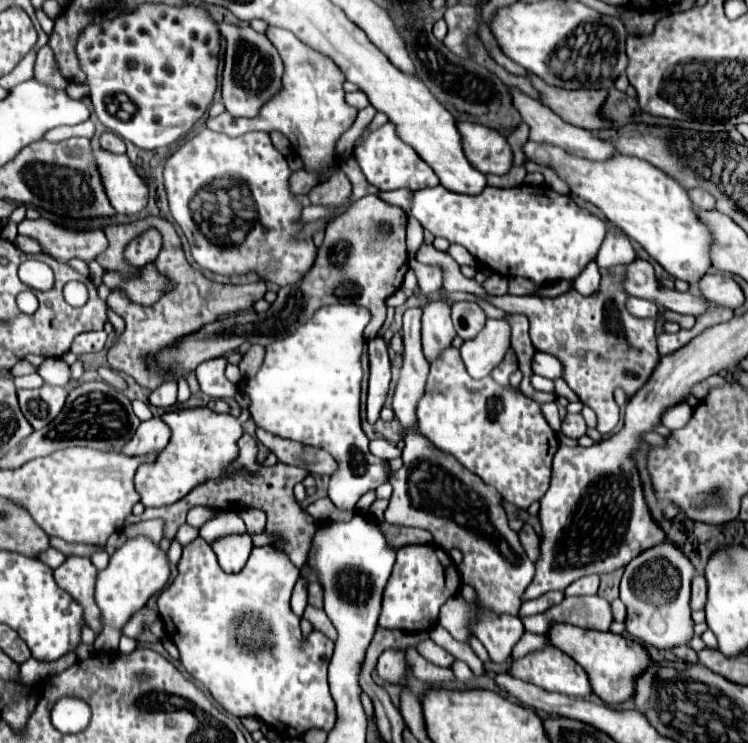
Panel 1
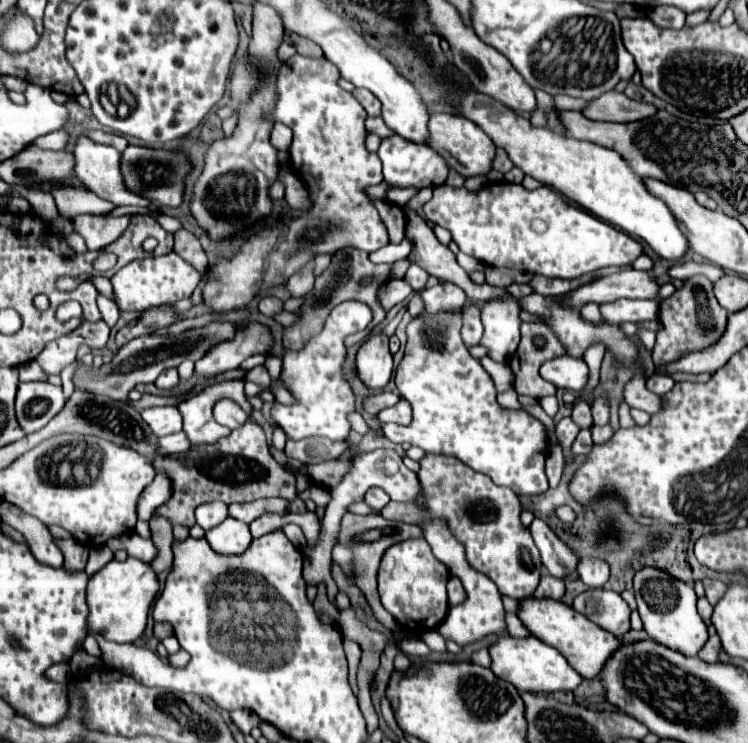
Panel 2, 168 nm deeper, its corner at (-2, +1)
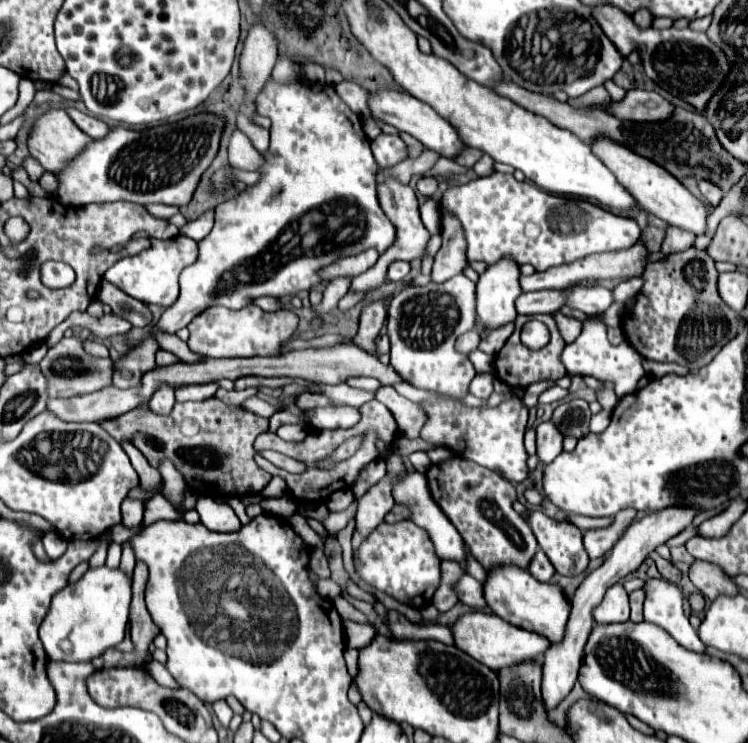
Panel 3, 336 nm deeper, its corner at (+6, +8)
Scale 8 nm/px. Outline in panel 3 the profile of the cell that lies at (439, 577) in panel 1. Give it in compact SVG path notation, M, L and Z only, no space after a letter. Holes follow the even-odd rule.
M401 520L397 524L381 522L353 552L353 562L355 572L365 584L413 608L427 606L441 582L441 558L437 556L429 534L411 520Z

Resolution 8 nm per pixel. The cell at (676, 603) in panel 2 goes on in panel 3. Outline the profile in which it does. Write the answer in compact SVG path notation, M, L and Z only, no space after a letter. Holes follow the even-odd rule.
M649 580L645 584L645 620L665 628L683 648L693 652L705 652L705 644L697 636L697 630L689 624L683 612L683 592L679 586L671 586L665 580Z

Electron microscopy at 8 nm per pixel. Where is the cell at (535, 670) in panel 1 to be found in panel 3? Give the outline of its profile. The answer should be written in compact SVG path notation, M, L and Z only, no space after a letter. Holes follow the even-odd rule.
M467 612L467 614L459 616L451 624L451 634L453 634L455 646L459 646L471 658L475 658L477 662L489 666L495 672L503 666L511 666L511 664L517 664L521 660L539 658L549 648L547 638L543 638L535 632L527 632L523 628L517 628L517 626L501 620L499 616L487 614L487 612Z

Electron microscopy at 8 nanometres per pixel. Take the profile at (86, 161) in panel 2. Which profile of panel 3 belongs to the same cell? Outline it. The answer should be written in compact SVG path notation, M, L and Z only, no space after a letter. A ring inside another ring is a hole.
M53 108L37 116L27 146L31 156L53 172L61 170L67 160L77 156L85 148L87 140L89 136L75 126L65 110Z

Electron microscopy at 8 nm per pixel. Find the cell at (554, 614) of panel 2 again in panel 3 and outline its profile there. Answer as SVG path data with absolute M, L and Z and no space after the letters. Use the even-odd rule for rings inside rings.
M509 564L509 566L491 568L487 572L487 578L483 582L483 596L485 594L487 594L485 600L487 600L489 610L493 614L497 614L499 618L503 618L519 628L537 632L537 634L545 636L549 642L559 642L559 638L563 638L571 606L559 586L549 584L549 582L543 584L543 582L535 580L529 574L529 570Z

